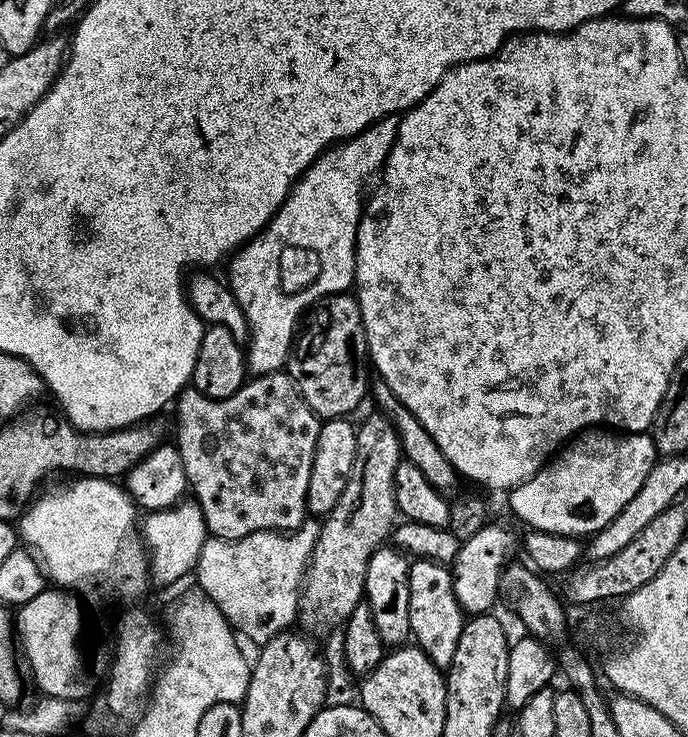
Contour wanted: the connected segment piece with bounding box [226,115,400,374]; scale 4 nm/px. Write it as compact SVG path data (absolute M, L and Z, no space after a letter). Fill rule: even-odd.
M399 115L383 116L377 124L362 130L351 140L342 140L339 144L326 148L292 185L280 209L272 215L271 222L256 237L237 248L227 261L226 283L238 306L242 306L242 314L246 314L250 337L246 345L246 364L251 371L253 368L253 373L281 371L288 363L298 325L305 313L323 296L348 292L353 287L356 274L356 235L366 203L364 187L372 175L373 179L383 169L398 138L399 125Z

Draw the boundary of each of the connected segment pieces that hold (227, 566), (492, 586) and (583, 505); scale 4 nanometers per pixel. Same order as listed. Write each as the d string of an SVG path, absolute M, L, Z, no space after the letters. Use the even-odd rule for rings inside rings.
M308 518L299 528L289 533L255 531L246 538L234 540L209 536L194 569L197 587L222 610L223 616L239 635L244 634L255 646L263 647L271 638L287 631L297 621L303 576L321 534L320 525L319 519Z
M485 523L469 541L461 543L455 560L450 567L452 569L452 581L454 582L454 594L458 598L460 607L468 614L488 614L493 611L492 603L497 603L500 595L500 574L508 567L513 559L512 547L518 544L518 540L512 537L508 528L500 524Z
M585 430L575 437L559 455L549 459L547 465L541 468L538 474L534 474L534 478L511 489L507 493L508 504L512 507L513 514L522 523L528 524L524 526L529 529L588 538L603 530L623 510L626 502L630 502L630 498L638 494L642 482L646 482L646 474L650 474L657 459L656 443L652 441L651 435L642 432L613 434L608 430Z

